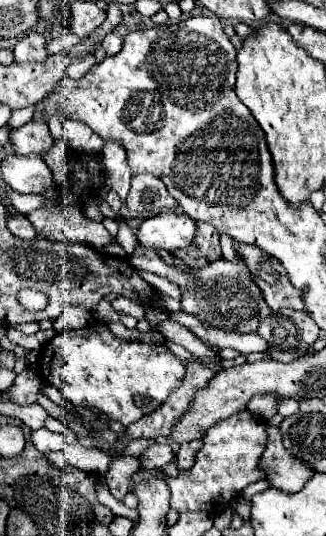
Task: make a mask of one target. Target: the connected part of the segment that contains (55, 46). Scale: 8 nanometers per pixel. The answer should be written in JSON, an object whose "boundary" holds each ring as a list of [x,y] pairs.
{"boundary":[[[67,33],[57,39],[53,39],[53,41],[49,41],[49,43],[47,43],[47,53],[53,55],[53,53],[59,53],[59,51],[63,51],[63,49],[67,49],[67,47],[71,47],[71,45],[77,45],[80,42],[80,38],[71,33]]]}

